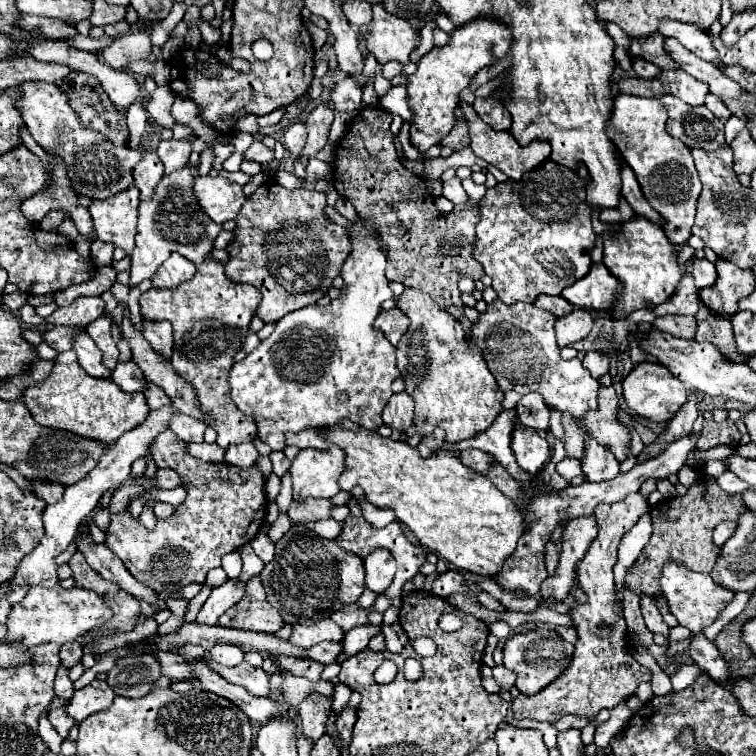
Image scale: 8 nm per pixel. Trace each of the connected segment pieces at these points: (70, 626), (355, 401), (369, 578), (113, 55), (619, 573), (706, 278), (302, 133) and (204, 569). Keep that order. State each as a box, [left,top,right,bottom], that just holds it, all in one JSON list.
[[4,586,112,648],[228,218,400,450],[364,548,396,594],[100,30,154,70],[614,514,652,602],[692,256,718,288],[284,122,306,158],[104,430,268,594]]

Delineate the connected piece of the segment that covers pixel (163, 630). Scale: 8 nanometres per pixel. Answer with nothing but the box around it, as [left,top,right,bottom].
[157,614,184,634]

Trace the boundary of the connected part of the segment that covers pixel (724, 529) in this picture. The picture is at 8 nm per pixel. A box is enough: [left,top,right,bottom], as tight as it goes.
[714,522,736,546]

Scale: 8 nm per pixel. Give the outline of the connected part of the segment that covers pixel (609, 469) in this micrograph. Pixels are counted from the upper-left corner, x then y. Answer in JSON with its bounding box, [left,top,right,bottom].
[580,434,618,482]

